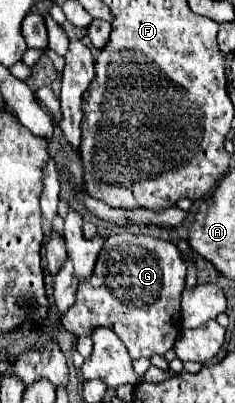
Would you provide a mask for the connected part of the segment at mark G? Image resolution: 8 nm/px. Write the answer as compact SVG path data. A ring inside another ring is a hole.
M128 232L116 234L106 238L94 276L82 282L74 306L62 316L62 326L78 338L90 336L96 328L110 328L134 360L150 358L152 354L164 356L182 330L180 296L184 286L186 264L172 242Z

